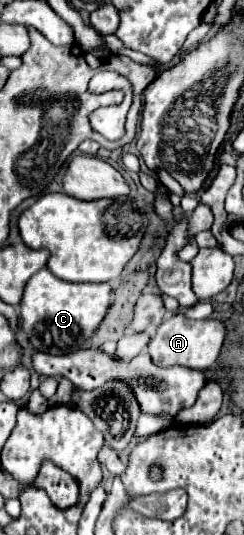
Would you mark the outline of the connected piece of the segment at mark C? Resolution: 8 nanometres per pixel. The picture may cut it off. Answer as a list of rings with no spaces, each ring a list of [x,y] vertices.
[[[41,269],[25,285],[21,299],[21,329],[35,351],[65,355],[83,345],[101,325],[109,309],[109,299],[109,283],[67,283],[57,279],[51,271]]]

